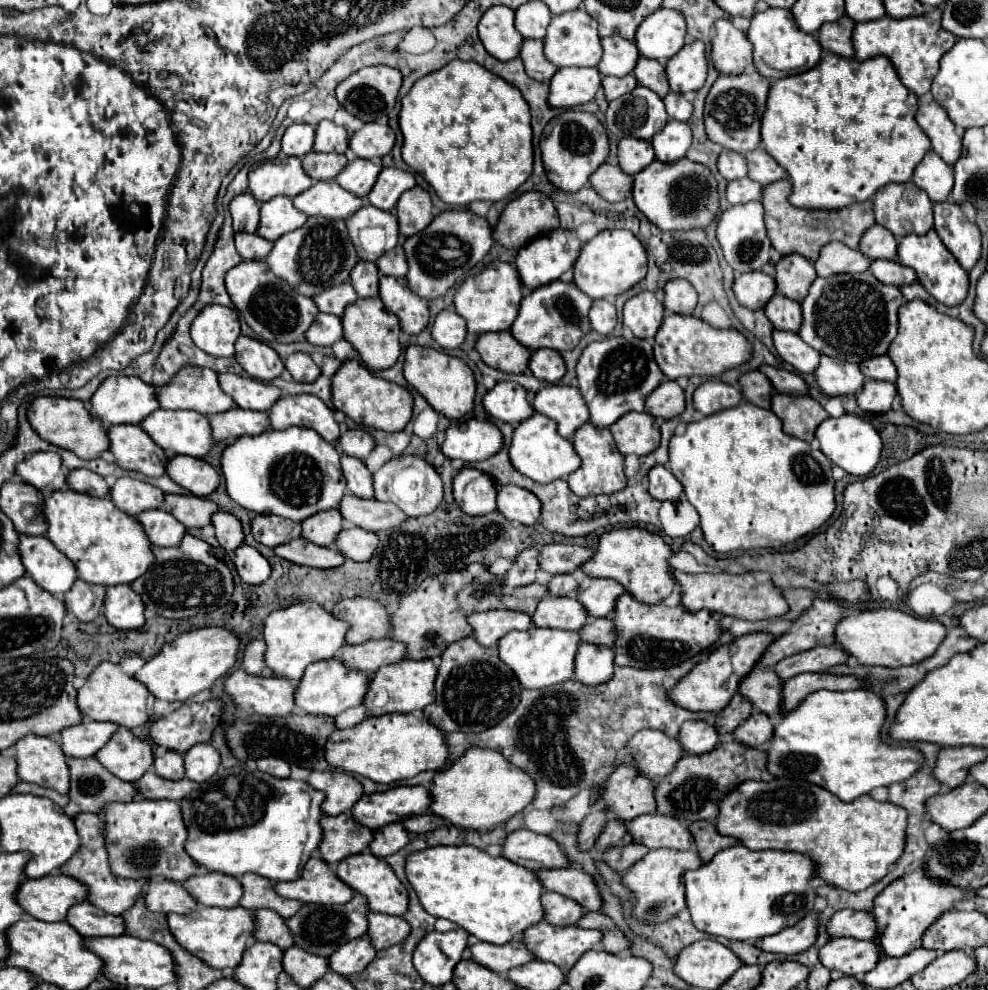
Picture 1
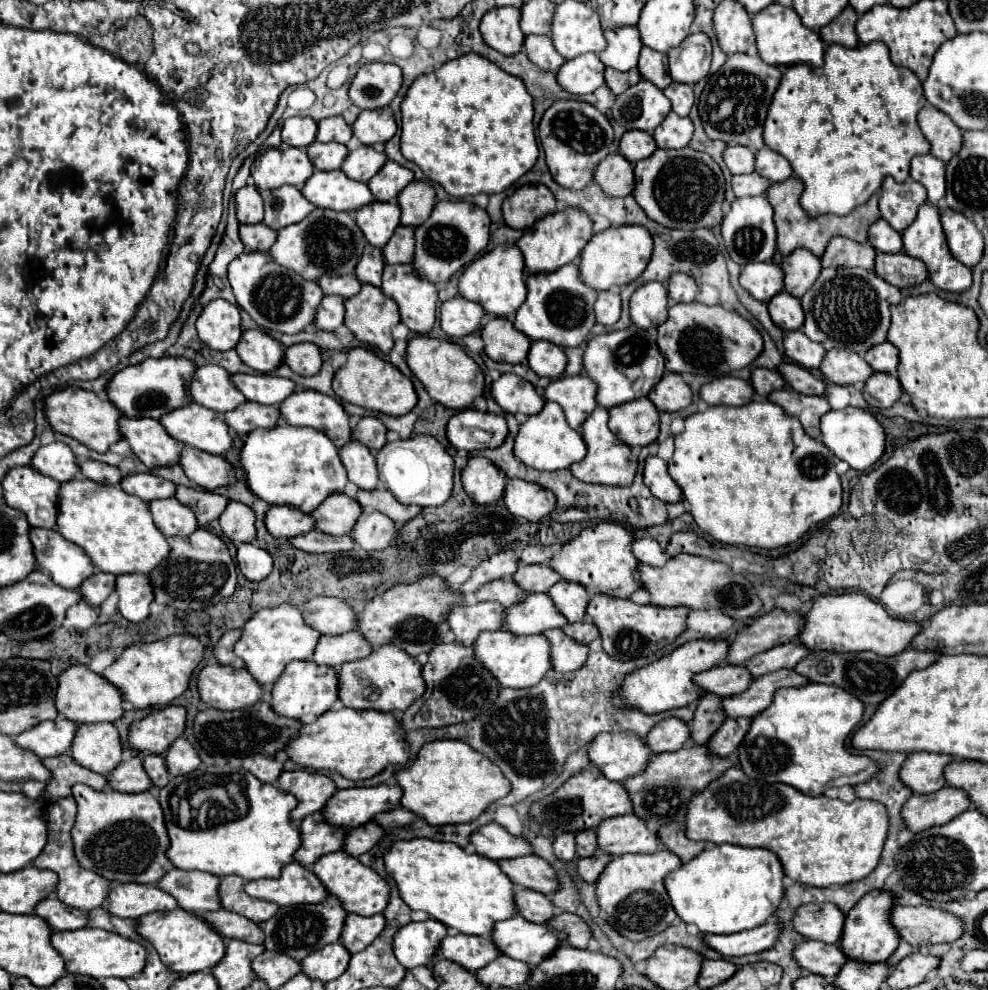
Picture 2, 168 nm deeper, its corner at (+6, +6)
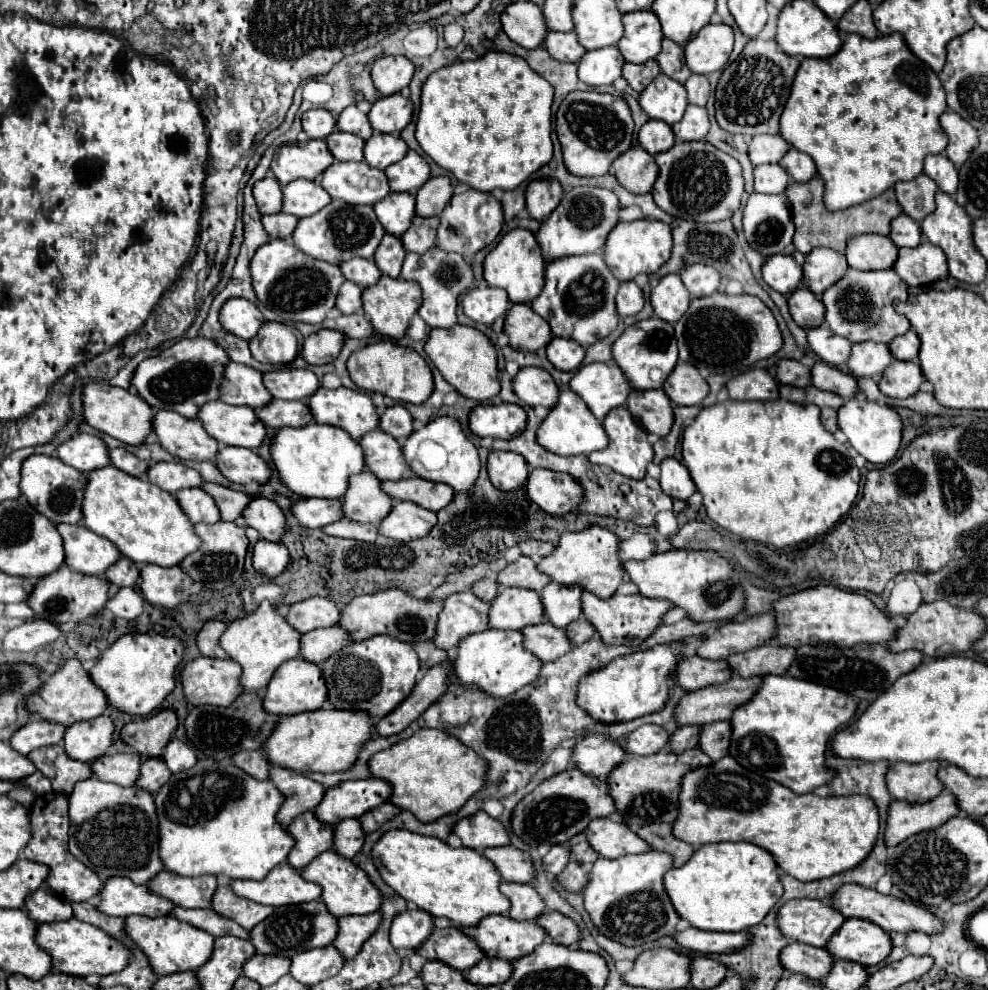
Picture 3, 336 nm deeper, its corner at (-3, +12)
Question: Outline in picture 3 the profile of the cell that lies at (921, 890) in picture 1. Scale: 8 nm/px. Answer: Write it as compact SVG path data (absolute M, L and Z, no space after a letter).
M846 920L826 944L826 950L836 960L852 960L862 966L874 966L888 958L892 944L890 936L866 920Z

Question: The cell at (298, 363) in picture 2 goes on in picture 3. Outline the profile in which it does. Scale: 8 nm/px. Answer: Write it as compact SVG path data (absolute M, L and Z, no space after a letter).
M318 330L304 340L302 358L308 364L328 364L340 354L342 346L344 334L340 330Z

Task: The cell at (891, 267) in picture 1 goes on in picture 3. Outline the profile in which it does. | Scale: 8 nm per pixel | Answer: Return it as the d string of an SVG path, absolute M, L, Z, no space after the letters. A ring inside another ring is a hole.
M922 242L916 248L900 248L898 260L894 264L894 270L898 276L908 284L908 286L918 286L918 284L930 284L936 280L946 280L948 278L948 264L946 264L946 254L942 248L932 246L928 242ZM920 264L924 266L926 274L918 278L912 272L912 266Z

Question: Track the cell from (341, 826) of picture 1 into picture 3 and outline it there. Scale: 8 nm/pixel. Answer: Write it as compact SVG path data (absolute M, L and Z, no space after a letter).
M312 812L294 818L294 822L286 826L286 832L294 838L294 846L288 854L288 864L296 870L304 868L318 854L332 848L334 826L322 824Z

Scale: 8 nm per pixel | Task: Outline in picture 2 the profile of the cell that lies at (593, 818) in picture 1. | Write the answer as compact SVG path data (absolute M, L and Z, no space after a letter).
M561 832L555 842L553 842L553 848L555 848L555 854L565 860L565 862L571 862L577 854L577 844L575 844L575 832Z

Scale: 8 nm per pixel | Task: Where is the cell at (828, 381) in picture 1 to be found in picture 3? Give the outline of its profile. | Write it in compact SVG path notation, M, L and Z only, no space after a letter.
M860 342L852 344L852 354L848 360L848 368L856 378L862 376L878 376L892 362L892 354L888 346L878 342Z

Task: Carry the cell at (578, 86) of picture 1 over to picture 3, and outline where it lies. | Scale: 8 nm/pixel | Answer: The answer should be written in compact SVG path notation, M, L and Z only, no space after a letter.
M616 46L590 50L582 56L578 64L578 78L588 86L602 86L612 84L616 78L622 76L624 58Z

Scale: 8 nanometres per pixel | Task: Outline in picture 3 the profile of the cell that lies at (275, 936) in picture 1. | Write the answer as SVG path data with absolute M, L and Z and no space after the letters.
M174 906L174 912L170 912L174 918L178 918L180 922L188 922L200 930L206 930L208 934L212 936L236 936L236 938L244 938L248 940L250 932L244 930L242 926L238 926L236 922L232 920L226 920L224 916L216 914L214 910L186 910L186 908L180 908L180 906Z

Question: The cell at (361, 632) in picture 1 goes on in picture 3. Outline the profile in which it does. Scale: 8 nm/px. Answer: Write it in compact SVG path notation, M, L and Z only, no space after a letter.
M320 596L292 604L286 616L286 622L290 622L290 626L294 626L294 630L298 630L300 634L310 632L314 628L336 626L338 620L340 620L340 608L332 600Z

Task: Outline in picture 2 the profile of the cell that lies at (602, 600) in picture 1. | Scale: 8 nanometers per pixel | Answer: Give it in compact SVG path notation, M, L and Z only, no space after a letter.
M559 580L555 586L551 586L549 596L553 598L557 610L569 622L581 622L585 618L589 594L585 592L585 588L581 588L581 584L573 584L569 580Z

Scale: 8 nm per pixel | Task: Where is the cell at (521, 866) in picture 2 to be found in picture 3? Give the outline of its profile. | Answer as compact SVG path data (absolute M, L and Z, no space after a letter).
M500 846L500 848L486 848L482 850L482 856L488 858L496 870L500 872L502 880L506 882L526 882L534 878L532 860L526 852L514 848L514 846Z

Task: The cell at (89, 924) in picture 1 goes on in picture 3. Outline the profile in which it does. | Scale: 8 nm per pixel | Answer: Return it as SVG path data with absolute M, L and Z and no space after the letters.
M40 886L40 890L32 892L26 902L24 910L34 922L58 922L72 918L70 904L62 898L58 898L50 888Z

